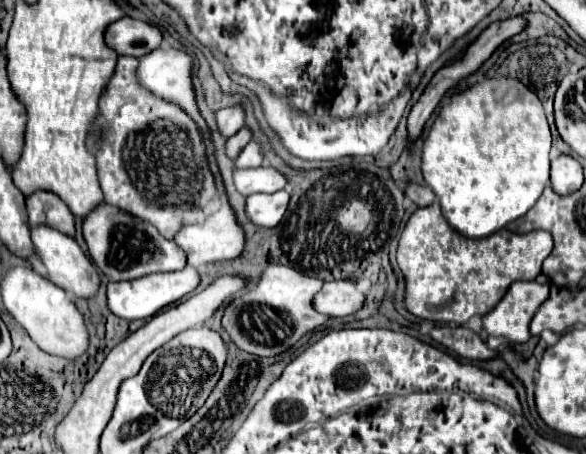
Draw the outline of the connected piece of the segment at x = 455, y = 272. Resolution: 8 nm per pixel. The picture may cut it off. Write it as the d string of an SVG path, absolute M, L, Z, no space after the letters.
M435 201L409 217L399 239L397 265L405 277L403 305L421 319L463 325L473 315L487 315L511 283L533 281L551 249L553 239L547 231L517 235L503 229L483 239L467 239L449 227Z

